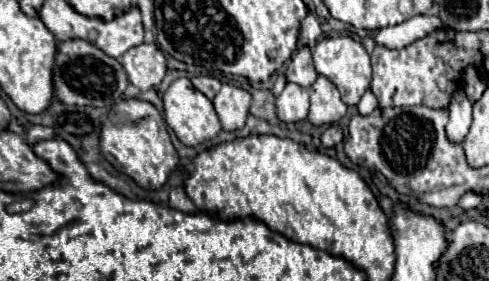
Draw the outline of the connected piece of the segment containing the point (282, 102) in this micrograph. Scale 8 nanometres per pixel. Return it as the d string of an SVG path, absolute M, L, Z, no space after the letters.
M288 83L280 97L276 97L276 113L284 123L298 123L308 117L308 89Z

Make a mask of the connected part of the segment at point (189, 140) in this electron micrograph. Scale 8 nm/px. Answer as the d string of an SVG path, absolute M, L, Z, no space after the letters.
M184 77L176 79L164 93L164 117L166 117L166 123L172 127L172 131L176 133L176 137L188 147L198 147L206 141L212 141L222 131L220 119L216 117L212 101L204 97L200 91L196 91L192 83Z

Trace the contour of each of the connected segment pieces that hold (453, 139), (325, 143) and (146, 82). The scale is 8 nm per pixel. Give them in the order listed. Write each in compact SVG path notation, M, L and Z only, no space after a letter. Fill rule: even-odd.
M458 89L452 95L448 111L450 111L450 121L446 125L448 141L450 143L462 143L464 137L468 135L468 129L472 123L472 103L468 101L468 97L462 89Z
M330 125L324 133L322 133L322 147L332 149L334 145L338 145L342 141L342 129L338 125Z
M142 43L124 53L122 67L126 69L132 85L136 85L140 91L148 91L160 85L164 79L166 57L156 43Z

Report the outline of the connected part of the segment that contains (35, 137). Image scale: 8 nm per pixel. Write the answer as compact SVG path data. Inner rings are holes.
M32 125L32 127L28 129L26 141L28 141L30 145L36 145L38 141L44 141L44 139L52 139L52 137L56 137L52 127L44 127L44 125Z

